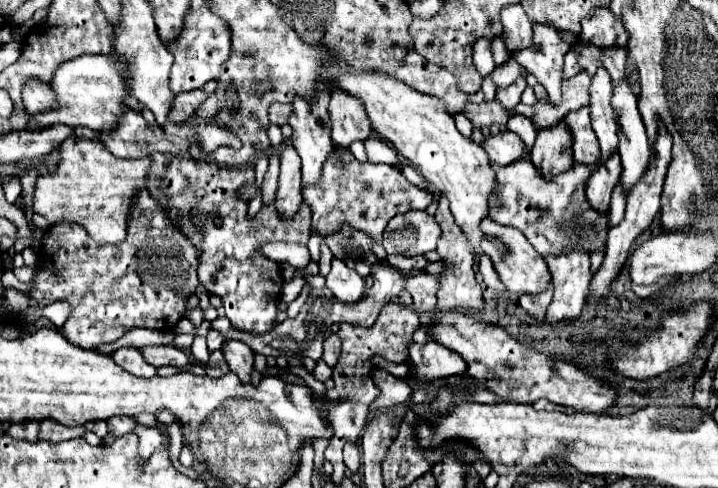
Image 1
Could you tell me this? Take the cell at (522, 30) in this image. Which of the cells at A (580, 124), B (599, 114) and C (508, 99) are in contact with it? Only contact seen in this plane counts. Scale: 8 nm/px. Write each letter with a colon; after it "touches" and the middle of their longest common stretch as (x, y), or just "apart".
A: apart
B: apart
C: apart

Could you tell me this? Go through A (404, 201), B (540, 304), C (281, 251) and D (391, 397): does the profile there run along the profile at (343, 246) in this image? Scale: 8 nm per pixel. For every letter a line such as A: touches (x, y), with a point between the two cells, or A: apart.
A: touches (355, 227)
B: apart
C: apart
D: apart

